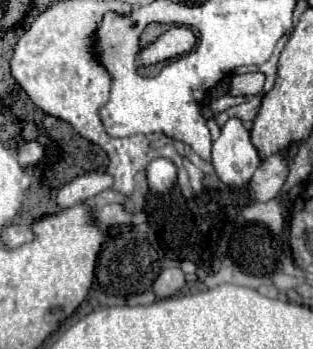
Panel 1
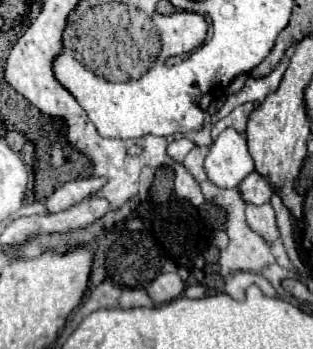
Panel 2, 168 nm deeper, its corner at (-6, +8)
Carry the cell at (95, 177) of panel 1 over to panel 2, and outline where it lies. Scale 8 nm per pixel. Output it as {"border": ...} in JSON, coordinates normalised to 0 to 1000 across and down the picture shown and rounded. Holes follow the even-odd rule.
{"border":[[[252,510],[233,521],[214,521],[188,533],[157,567],[150,567],[150,602],[157,607],[201,607],[227,596],[233,585],[259,579],[265,567],[304,556],[329,539],[342,510]]]}

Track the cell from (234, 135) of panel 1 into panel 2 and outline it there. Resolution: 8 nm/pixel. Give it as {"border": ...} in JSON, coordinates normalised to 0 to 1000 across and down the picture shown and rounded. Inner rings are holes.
{"border":[[[751,367],[712,372],[655,453],[661,510],[700,539],[751,539],[808,487],[815,470],[796,441],[789,395]]]}

